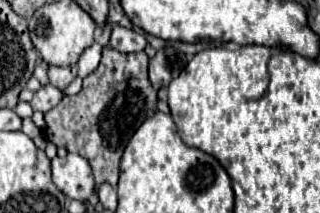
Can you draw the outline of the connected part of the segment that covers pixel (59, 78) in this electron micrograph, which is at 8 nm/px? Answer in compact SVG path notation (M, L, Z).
M49 67L49 81L51 85L65 89L75 79L75 73L71 67Z

